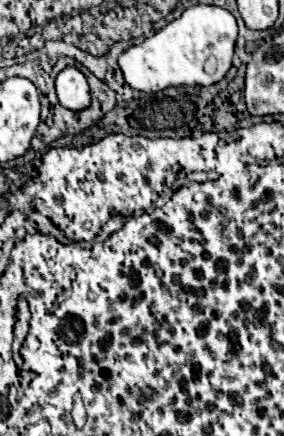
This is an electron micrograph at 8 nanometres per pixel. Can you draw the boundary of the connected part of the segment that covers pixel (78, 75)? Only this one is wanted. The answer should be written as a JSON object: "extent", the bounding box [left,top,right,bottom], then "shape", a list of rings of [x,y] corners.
{"extent":[56,66,90,110],"shape":[[[66,66],[56,76],[58,100],[68,110],[82,110],[90,102],[90,90],[86,76],[76,66]]]}

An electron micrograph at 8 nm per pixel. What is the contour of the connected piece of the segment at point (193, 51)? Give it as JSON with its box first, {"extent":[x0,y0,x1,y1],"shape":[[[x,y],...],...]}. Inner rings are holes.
{"extent":[118,4,238,92],"shape":[[[196,4],[182,12],[180,18],[168,22],[154,36],[146,38],[142,44],[130,46],[118,58],[118,66],[124,80],[142,92],[156,92],[168,86],[210,86],[220,82],[232,66],[234,42],[238,36],[236,18],[212,4]]]}

